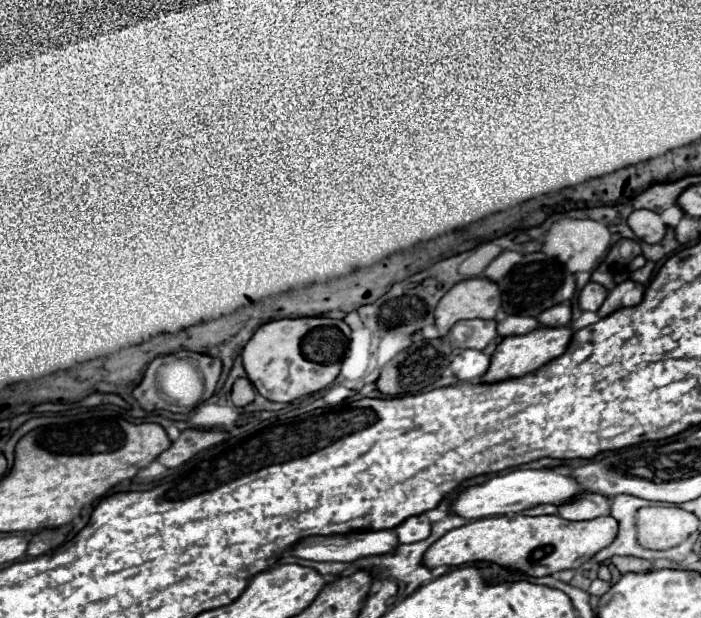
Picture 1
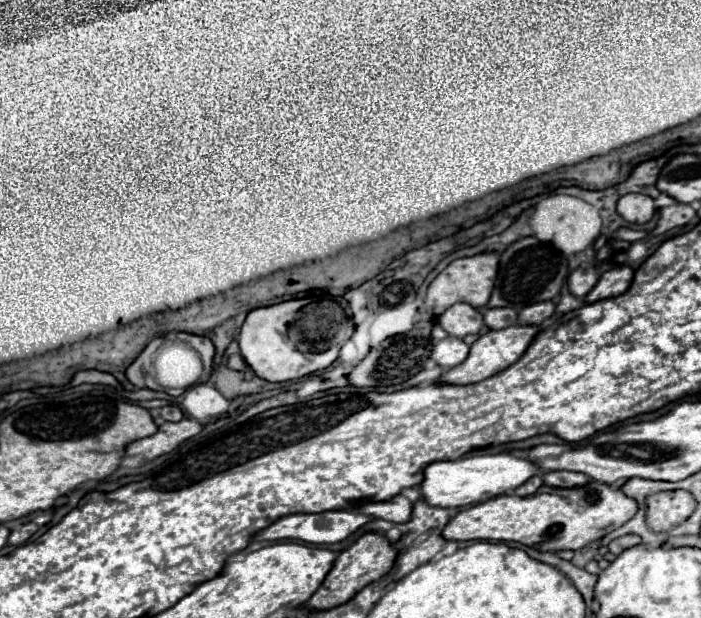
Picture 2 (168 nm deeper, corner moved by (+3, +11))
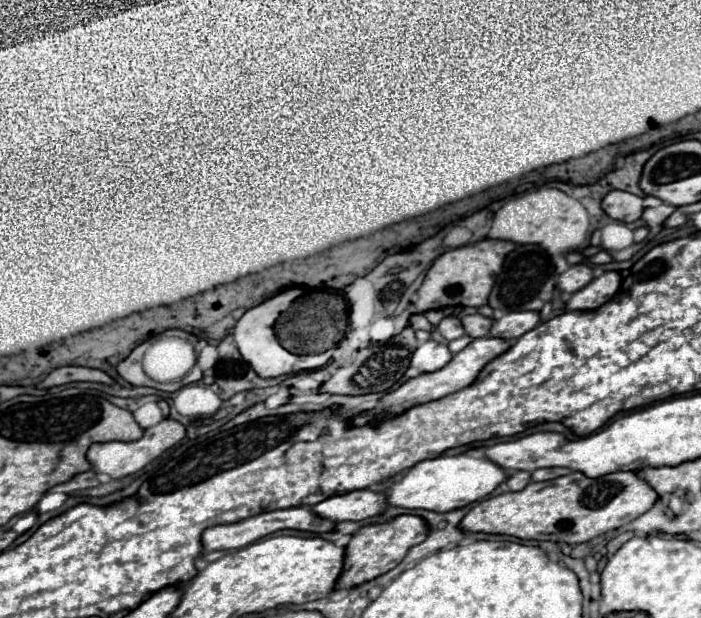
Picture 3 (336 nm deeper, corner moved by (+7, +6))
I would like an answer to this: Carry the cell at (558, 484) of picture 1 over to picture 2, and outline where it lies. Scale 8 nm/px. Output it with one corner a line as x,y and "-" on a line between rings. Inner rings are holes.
483,454
483,456
465,456
457,460
441,460
433,462
425,468
423,482
419,484
421,498
429,506
439,508
459,508
459,506
471,506
485,502
489,498
507,494
507,490
515,490
531,476
539,474
539,468
535,464
529,464
529,460
511,456
511,454

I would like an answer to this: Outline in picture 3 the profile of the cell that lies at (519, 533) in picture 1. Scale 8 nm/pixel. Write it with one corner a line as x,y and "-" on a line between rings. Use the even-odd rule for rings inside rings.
571,473
559,477
557,485
531,483
523,491
509,491
497,497
489,497
477,503
459,523
465,533
487,533
487,535
511,535
517,539
539,539
549,537
569,545
587,543
597,535
619,529
645,511
657,501
657,493
641,481
639,475
611,473
599,479
589,479
583,473

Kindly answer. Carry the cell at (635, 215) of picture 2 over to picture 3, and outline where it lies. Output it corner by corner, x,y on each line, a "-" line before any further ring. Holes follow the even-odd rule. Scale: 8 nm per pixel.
611,191
603,199
603,211
621,223
633,223
643,215
643,199
627,191

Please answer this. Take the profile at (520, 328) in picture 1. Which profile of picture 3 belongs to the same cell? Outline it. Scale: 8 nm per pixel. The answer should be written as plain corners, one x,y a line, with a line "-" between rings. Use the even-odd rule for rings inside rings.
479,313
475,315
467,315
461,319
463,325
465,325
465,331
467,335
471,335
473,339
475,337
487,337
489,331
491,331
491,325
493,325
493,319
491,317
483,317

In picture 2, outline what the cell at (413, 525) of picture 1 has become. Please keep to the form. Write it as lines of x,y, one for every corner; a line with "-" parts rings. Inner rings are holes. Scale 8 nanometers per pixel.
397,494
395,498
391,500
385,500
385,502
359,502
357,504
357,510
361,514
367,514
367,516
373,516
373,518
383,518
383,520
389,520
389,522
407,522
409,516
411,516
411,508
413,504

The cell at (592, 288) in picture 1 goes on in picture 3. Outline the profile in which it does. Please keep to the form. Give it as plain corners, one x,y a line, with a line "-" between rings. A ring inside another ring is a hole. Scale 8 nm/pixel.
575,265
559,277
559,289
565,293
577,293
593,279
593,271
587,265

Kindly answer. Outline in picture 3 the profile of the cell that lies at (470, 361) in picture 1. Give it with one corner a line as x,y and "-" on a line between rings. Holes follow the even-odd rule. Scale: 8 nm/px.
429,339
417,347
417,351
413,353
411,365
423,373
431,373
431,371
443,369
451,359
453,359
453,353
445,343
437,343

